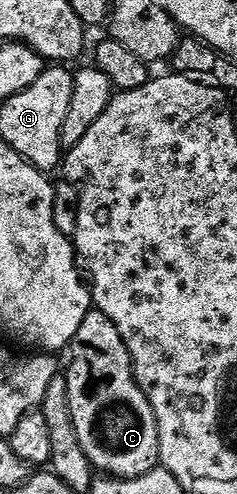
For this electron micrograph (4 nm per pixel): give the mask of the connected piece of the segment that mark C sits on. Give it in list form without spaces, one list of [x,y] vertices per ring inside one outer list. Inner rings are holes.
[[[96,308],[79,324],[71,343],[73,359],[67,369],[71,420],[79,432],[79,444],[87,452],[94,471],[111,478],[138,478],[158,469],[159,424],[147,396],[137,386],[133,361],[119,336],[119,328]]]

